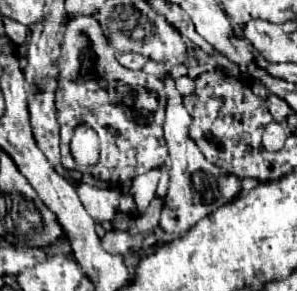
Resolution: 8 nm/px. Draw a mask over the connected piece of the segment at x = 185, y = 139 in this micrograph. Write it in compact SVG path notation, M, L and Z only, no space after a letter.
M167 81L167 109L165 109L165 119L163 119L163 135L165 135L165 147L169 153L169 185L167 185L167 195L165 195L165 207L161 211L159 227L169 233L169 235L181 235L187 229L191 229L199 219L207 217L213 213L219 205L231 201L239 189L241 181L235 175L227 175L213 163L209 163L197 145L189 139L189 123L191 115L181 103L181 95L173 87L171 81Z

